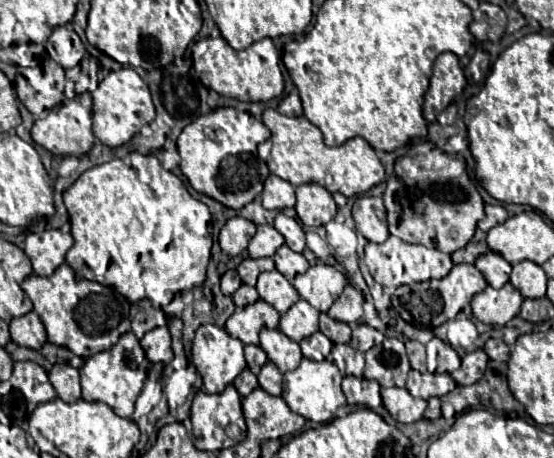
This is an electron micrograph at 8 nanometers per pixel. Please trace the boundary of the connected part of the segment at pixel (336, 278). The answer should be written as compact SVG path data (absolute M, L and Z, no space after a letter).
M321 262L293 278L293 286L299 296L319 312L327 312L331 308L331 304L341 296L345 284L347 280L337 268Z

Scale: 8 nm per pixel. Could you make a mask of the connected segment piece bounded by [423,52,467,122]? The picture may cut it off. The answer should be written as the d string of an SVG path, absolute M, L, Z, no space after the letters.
M443 52L437 56L433 64L433 76L429 82L429 90L425 94L423 116L427 122L435 122L435 118L459 96L465 88L467 80L459 58L451 52Z

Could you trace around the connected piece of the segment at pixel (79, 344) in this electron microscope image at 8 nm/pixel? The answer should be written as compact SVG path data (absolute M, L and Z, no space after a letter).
M61 264L51 276L27 276L21 282L23 292L31 298L35 312L47 330L47 340L57 346L69 348L79 358L89 358L117 344L119 336L131 330L129 300L115 288L91 280L75 280L75 272Z

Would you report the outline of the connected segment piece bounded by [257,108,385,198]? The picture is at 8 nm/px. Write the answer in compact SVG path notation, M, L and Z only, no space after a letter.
M273 108L263 112L263 124L271 130L270 138L260 144L257 155L275 176L291 182L293 186L301 186L307 182L315 182L327 188L331 194L341 192L343 196L365 194L369 188L377 186L385 178L385 170L375 150L363 138L351 138L341 146L329 148L323 142L323 134L317 126L313 126L305 116L283 116Z

